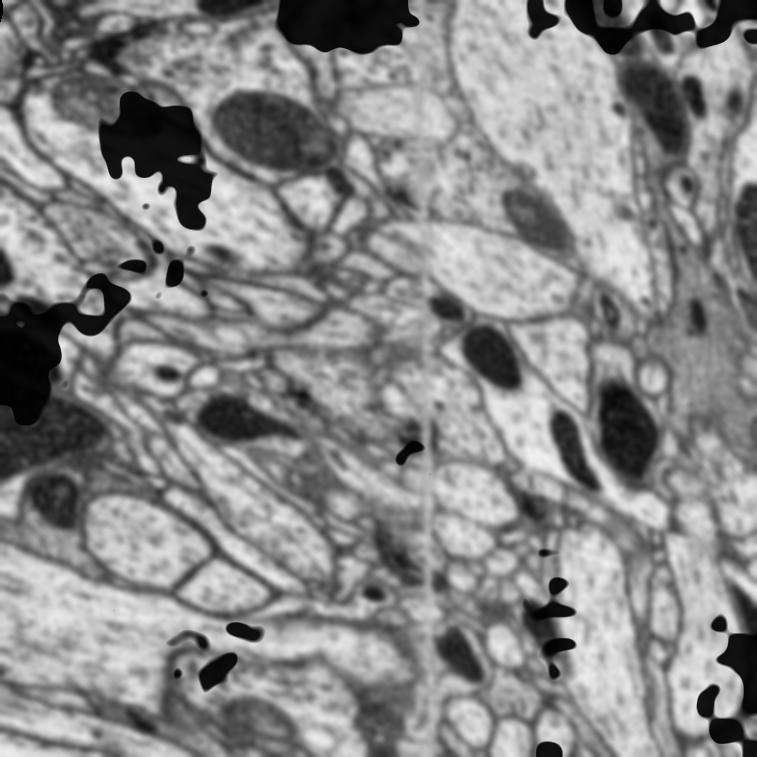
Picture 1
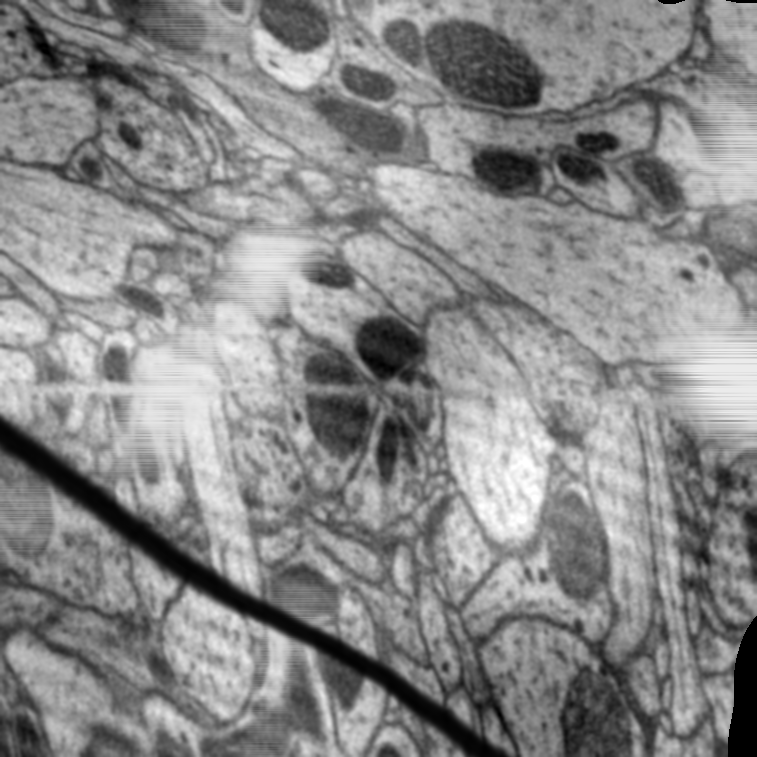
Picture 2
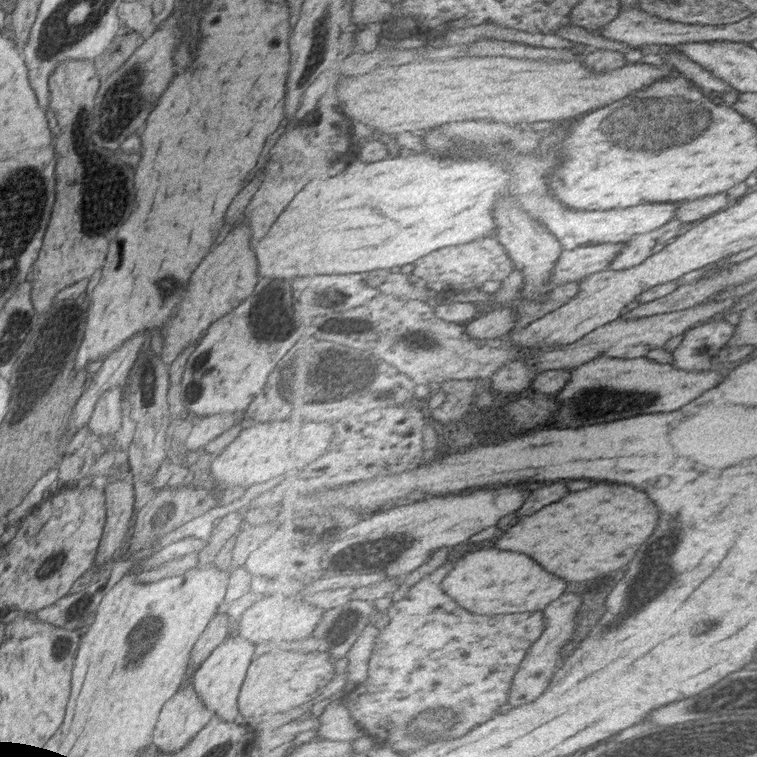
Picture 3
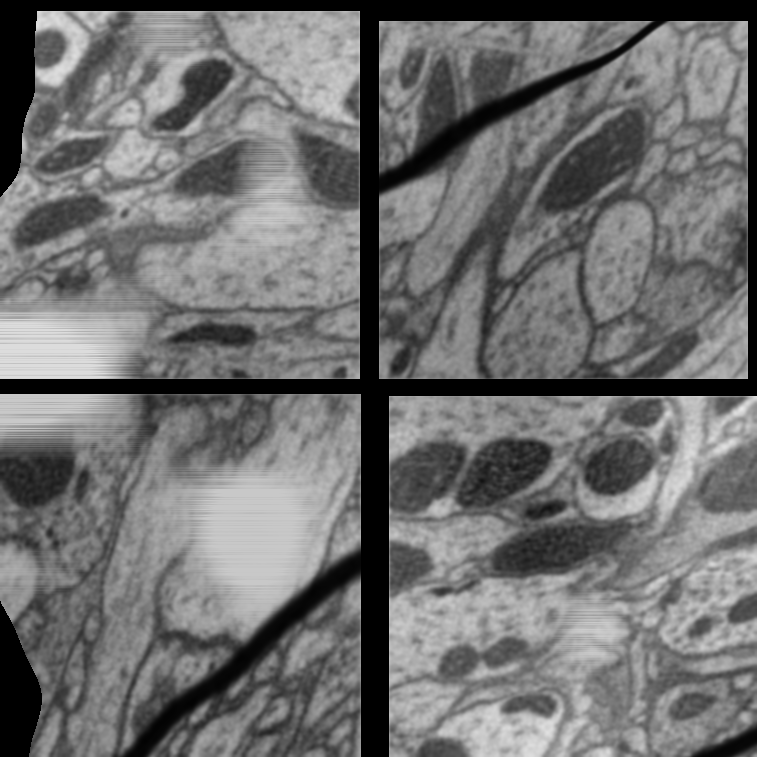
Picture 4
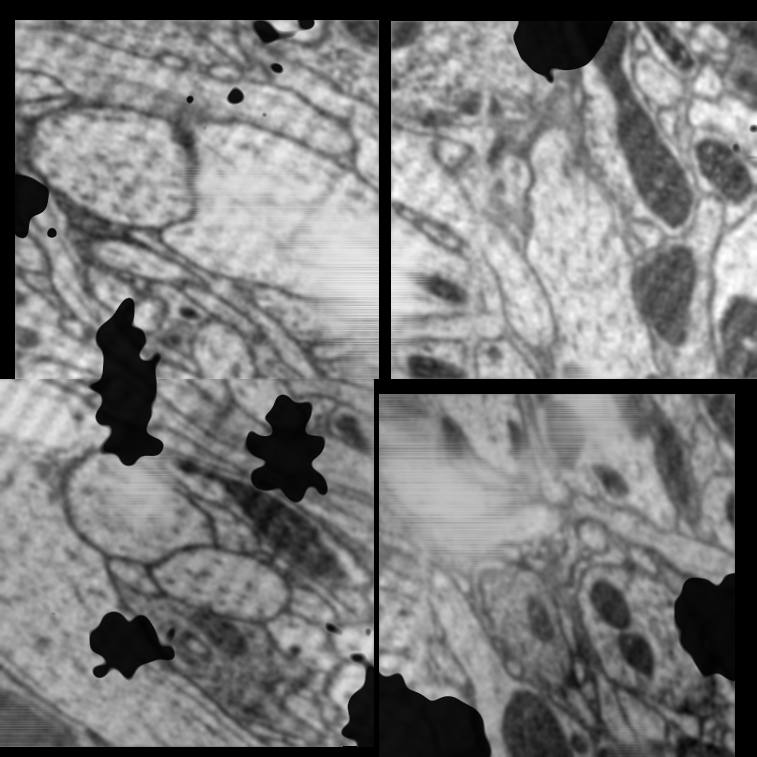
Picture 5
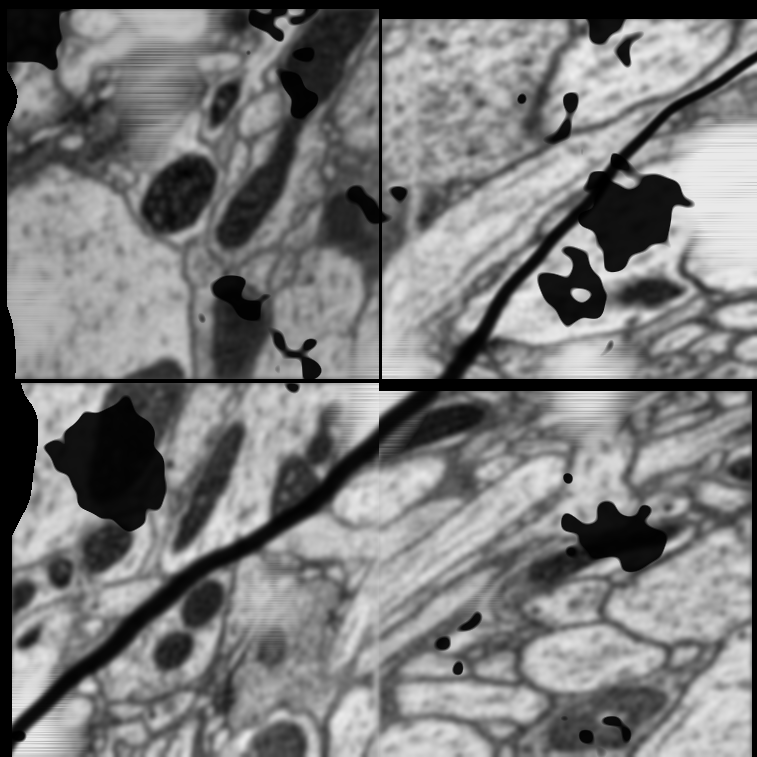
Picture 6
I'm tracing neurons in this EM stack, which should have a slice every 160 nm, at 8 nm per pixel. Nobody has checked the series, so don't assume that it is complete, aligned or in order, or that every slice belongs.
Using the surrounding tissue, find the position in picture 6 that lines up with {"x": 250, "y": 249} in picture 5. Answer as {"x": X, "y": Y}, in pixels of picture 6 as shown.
{"x": 612, "y": 301}

